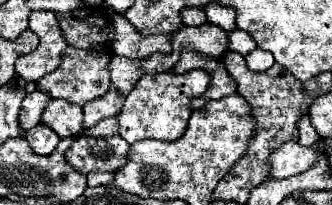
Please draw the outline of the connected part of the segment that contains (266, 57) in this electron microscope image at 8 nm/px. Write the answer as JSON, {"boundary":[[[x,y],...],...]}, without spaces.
{"boundary":[[[258,47],[245,56],[245,61],[248,68],[254,72],[263,72],[275,63],[273,55],[270,52]]]}

